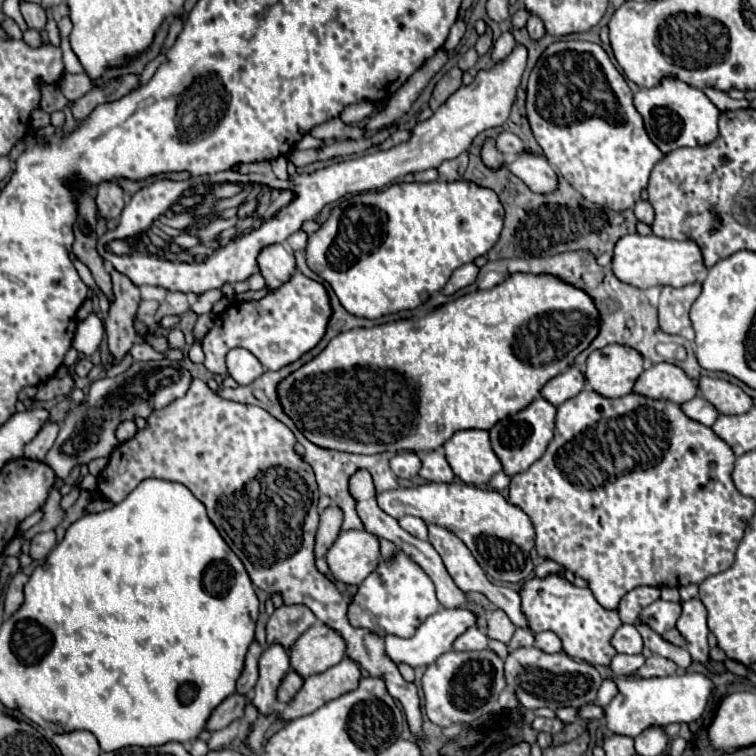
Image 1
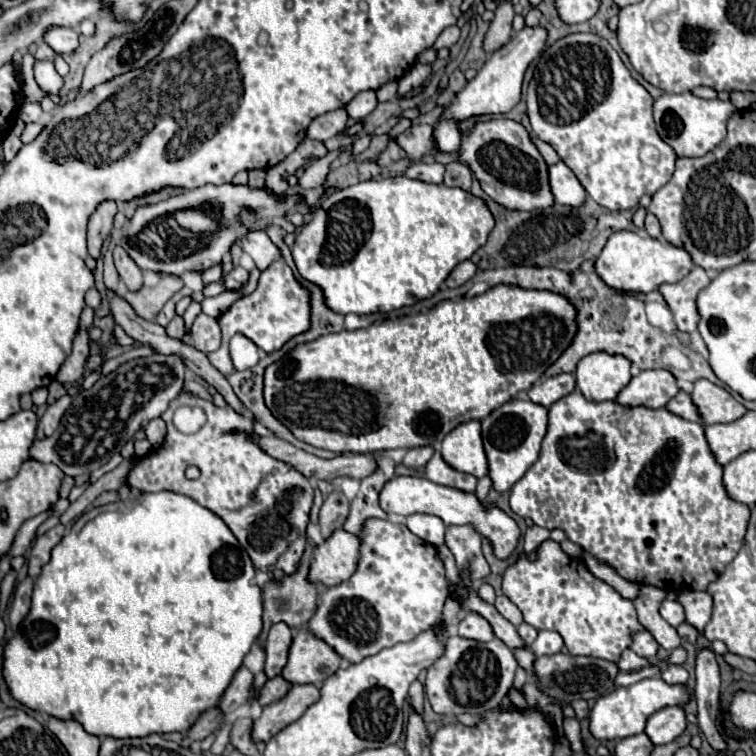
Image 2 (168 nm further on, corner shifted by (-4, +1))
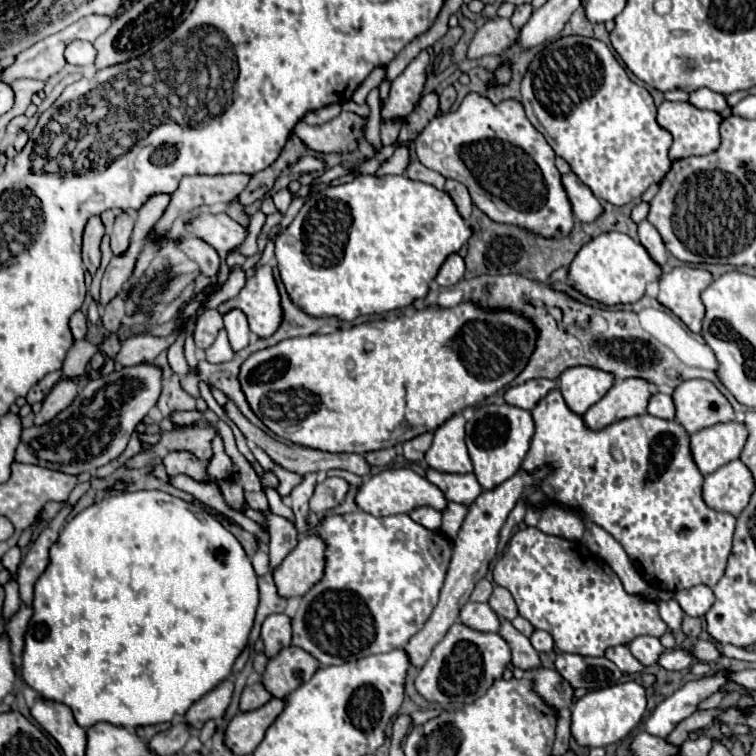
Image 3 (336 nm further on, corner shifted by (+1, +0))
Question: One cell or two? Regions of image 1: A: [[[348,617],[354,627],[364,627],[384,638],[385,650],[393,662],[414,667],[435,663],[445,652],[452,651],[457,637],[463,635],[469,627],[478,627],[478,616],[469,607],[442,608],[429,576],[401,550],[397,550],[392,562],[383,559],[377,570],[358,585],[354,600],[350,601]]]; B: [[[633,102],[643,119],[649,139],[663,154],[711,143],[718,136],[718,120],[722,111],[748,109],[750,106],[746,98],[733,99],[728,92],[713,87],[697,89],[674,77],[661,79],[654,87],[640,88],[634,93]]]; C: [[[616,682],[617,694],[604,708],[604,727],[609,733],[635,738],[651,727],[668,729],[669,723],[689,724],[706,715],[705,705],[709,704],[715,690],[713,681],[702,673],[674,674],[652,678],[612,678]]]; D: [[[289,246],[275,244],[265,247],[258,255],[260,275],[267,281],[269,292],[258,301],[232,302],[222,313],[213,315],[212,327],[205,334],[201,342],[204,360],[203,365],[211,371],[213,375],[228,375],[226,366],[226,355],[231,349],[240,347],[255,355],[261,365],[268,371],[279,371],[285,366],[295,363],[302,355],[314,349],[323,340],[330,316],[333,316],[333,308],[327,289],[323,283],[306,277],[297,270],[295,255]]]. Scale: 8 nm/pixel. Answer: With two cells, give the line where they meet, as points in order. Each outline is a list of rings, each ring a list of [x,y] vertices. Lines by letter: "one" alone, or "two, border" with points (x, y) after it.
A: two, border (441, 607), (433, 612), (410, 636), (386, 634), (384, 637)
B: two, border (701, 90), (710, 100), (721, 111)
C: one
D: two, border (297, 271), (287, 282), (270, 290)

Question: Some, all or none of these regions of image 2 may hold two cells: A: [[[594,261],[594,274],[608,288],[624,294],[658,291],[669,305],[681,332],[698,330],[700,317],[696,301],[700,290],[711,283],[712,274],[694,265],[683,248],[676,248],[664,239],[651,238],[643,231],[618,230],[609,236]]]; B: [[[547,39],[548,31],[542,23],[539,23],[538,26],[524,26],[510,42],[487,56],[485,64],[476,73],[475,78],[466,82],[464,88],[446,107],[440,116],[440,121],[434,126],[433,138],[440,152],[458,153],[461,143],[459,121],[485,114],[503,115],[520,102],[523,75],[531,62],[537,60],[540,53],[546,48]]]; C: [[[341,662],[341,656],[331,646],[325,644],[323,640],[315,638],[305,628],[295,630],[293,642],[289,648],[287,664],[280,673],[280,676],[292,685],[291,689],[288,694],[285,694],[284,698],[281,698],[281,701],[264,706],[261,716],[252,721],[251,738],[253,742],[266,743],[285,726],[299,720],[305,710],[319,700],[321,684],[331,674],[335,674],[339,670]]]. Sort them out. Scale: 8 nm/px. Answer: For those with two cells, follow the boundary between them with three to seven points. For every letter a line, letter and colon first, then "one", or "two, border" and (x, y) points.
A: two, border (694, 265), (681, 279), (673, 282), (664, 282), (658, 290)
B: one
C: two, border (292, 685), (313, 683), (319, 687)

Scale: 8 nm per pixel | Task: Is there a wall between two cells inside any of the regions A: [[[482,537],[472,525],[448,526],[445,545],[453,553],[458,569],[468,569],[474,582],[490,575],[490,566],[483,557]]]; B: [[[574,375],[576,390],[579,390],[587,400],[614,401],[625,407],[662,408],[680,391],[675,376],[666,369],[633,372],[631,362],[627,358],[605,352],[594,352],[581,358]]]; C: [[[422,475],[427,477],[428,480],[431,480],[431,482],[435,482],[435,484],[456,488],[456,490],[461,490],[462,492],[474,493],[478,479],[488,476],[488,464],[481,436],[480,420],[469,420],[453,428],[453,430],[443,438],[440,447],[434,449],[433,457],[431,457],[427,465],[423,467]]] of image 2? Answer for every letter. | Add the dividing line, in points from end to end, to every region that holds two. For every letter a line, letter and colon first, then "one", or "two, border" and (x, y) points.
A: one
B: two, border (633, 372), (628, 382), (616, 394), (614, 400)
C: two, border (439, 448), (440, 455), (452, 467), (465, 473), (471, 473), (477, 479)

